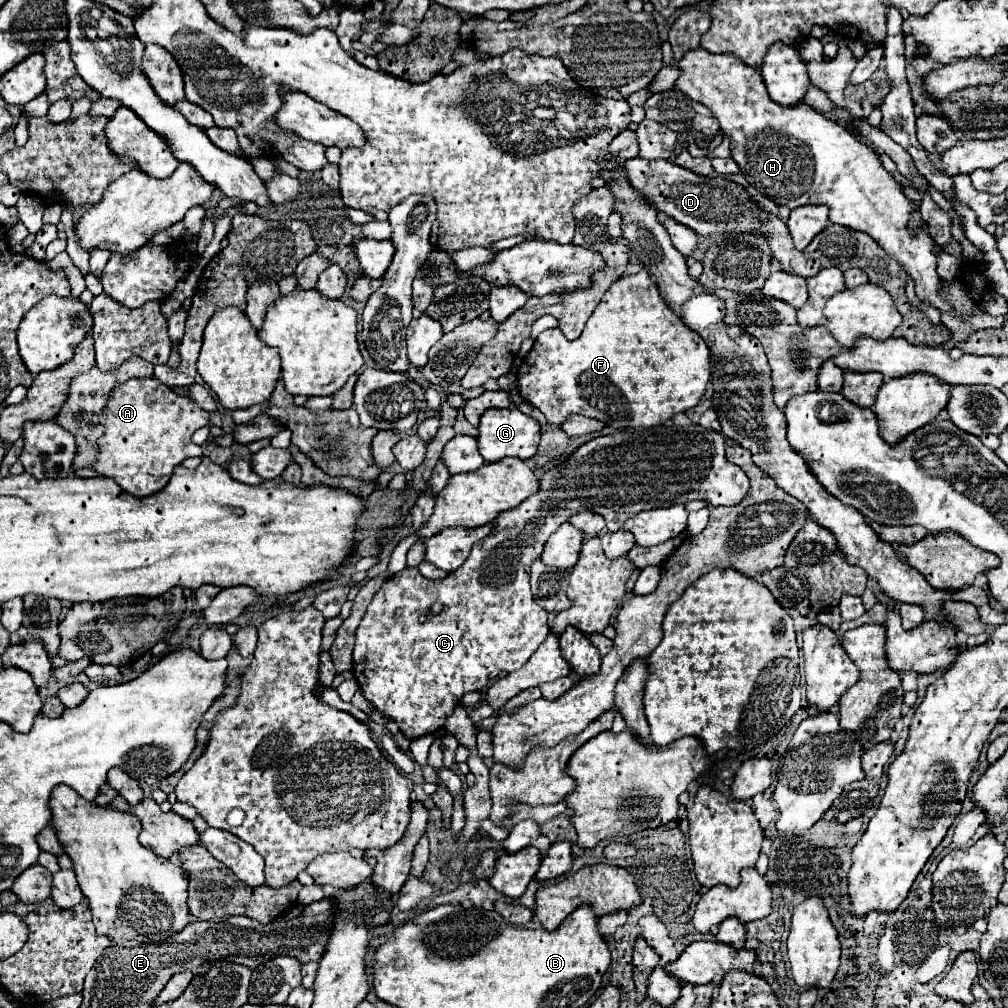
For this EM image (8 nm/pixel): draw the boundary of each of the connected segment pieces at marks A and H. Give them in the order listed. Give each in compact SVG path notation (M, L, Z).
M131 378L113 388L101 416L105 428L97 440L99 456L93 464L97 476L113 478L133 496L151 496L165 488L173 468L185 458L201 456L201 446L191 442L197 428L209 422L209 414L193 400L177 396L157 378Z
M703 48L687 52L679 60L681 76L675 82L675 88L681 90L691 100L707 106L713 116L719 120L721 130L731 134L731 158L739 164L741 174L747 178L751 186L755 186L763 196L771 196L777 204L783 204L787 208L803 206L803 204L825 204L829 206L829 220L833 224L843 224L853 230L861 230L875 238L879 246L893 256L897 262L903 264L907 274L915 280L915 292L921 300L935 304L941 312L953 312L947 300L939 296L941 278L937 276L937 256L933 252L935 242L931 240L927 226L923 224L915 236L907 232L907 224L913 212L913 202L903 194L901 186L893 180L893 176L881 166L879 156L867 148L863 142L859 142L845 126L825 118L823 114L815 112L807 104L797 106L781 106L775 104L767 88L763 84L763 78L759 70L749 68L749 72L743 72L743 62L731 54L709 54Z

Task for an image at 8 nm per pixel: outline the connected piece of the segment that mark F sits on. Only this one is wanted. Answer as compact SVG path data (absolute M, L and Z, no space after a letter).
M645 268L637 274L621 276L605 292L603 300L587 320L581 338L575 342L569 342L559 328L541 332L517 372L521 398L539 408L547 422L561 426L569 414L581 414L601 420L617 430L651 428L697 406L705 394L709 378L711 362L705 340L687 328L683 320L667 306L667 302L659 296L657 282Z

